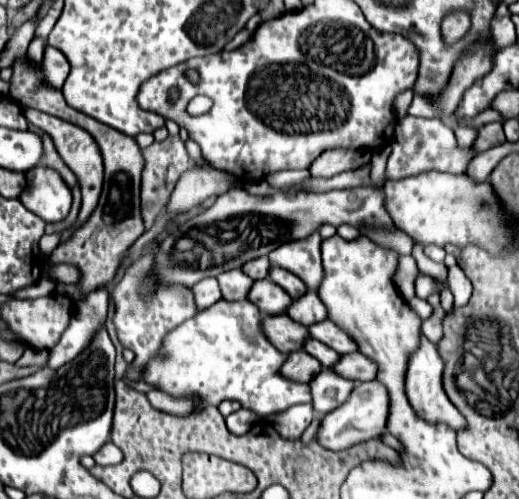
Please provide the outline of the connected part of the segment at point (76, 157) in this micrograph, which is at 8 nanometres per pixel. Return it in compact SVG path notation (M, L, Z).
M25 109L25 117L27 117L29 123L39 127L41 131L45 131L53 139L57 153L61 155L65 165L75 173L75 177L79 181L79 187L81 187L81 195L83 195L77 225L83 225L89 219L89 215L95 211L95 207L99 203L101 189L103 189L103 157L101 157L99 145L95 143L95 139L85 129L79 129L77 125L61 121L53 115L47 115L47 113L41 113L41 111L35 111L35 109Z

